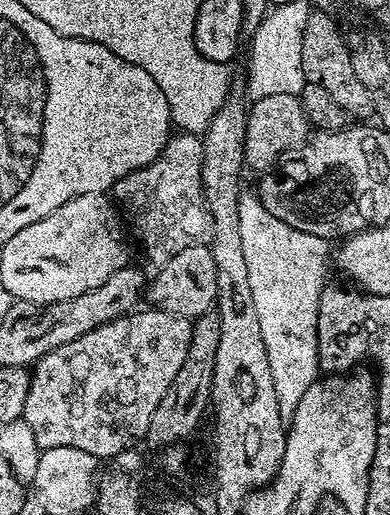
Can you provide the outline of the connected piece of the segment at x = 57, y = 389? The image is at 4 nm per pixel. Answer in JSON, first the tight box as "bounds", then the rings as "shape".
{"bounds":[22,307,194,459],"shape":[[[157,307],[138,312],[131,311],[80,335],[72,343],[56,347],[33,366],[22,417],[32,427],[39,450],[76,447],[99,459],[114,459],[145,438],[148,423],[152,423],[152,411],[160,407],[164,391],[172,387],[172,379],[184,367],[194,326],[191,318]]]}

